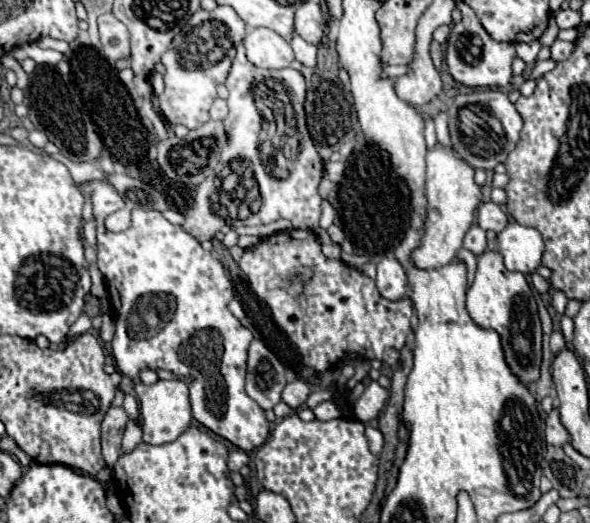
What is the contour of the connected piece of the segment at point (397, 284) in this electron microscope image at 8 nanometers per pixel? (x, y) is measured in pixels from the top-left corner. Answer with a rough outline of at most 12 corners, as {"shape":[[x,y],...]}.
{"shape":[[396,259],[378,263],[376,287],[388,301],[408,295],[406,271]]}

